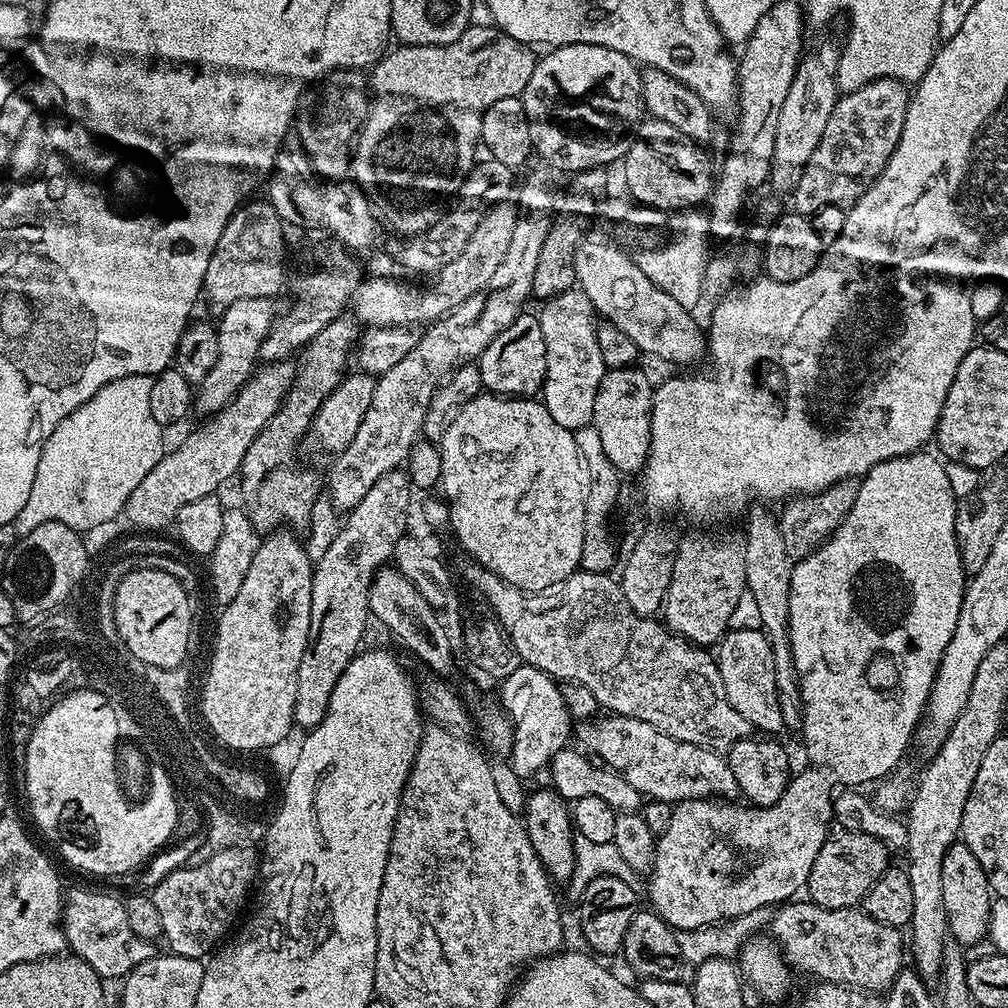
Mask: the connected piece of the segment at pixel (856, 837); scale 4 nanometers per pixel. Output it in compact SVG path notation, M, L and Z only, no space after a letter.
M841 831L839 835L827 839L822 850L818 850L810 878L804 887L811 903L823 908L857 907L874 886L874 882L878 882L880 875L890 867L890 849L878 837L848 831Z

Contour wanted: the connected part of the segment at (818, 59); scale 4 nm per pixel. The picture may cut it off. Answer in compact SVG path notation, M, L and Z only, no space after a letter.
M820 44L816 52L812 52L801 59L794 74L793 82L779 112L777 133L775 135L774 154L770 184L781 188L786 194L791 193L798 186L802 178L803 168L818 146L822 132L826 129L826 122L833 113L838 99L836 87L836 67L840 61L841 49L832 44Z

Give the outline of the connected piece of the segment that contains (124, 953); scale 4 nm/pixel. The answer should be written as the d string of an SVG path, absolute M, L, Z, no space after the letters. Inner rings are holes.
M76 888L69 896L67 893L62 904L62 927L71 955L82 958L105 982L119 981L139 964L158 954L153 941L138 938L138 934L130 930L130 922L126 922L124 900L108 892Z

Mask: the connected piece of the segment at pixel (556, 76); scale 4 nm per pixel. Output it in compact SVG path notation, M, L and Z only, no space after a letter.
M562 44L553 47L545 56L541 55L534 66L534 74L530 74L530 82L526 82L522 99L524 101L526 122L529 123L530 142L532 143L532 152L548 164L553 164L556 168L561 168L567 174L575 174L580 171L586 171L588 168L604 168L615 162L623 161L624 155L630 150L632 139L636 136L636 130L645 119L644 111L644 87L640 81L642 72L639 67L626 54L618 50L610 50L606 46L594 46L593 44Z

